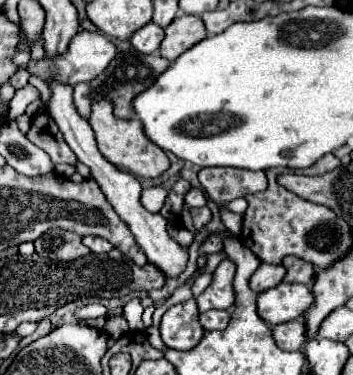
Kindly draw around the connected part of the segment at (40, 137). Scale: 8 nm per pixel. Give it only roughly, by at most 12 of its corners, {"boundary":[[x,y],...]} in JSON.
{"boundary":[[45,112],[33,118],[27,132],[53,164],[75,164],[59,128]]}

